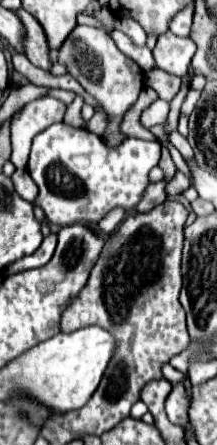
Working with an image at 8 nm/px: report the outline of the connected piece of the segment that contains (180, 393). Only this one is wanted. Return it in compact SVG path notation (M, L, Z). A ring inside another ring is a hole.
M175 385L173 391L169 393L167 401L165 401L165 411L171 423L175 425L185 425L187 423L187 409L189 409L189 401L187 401L187 393L183 389L183 385Z

